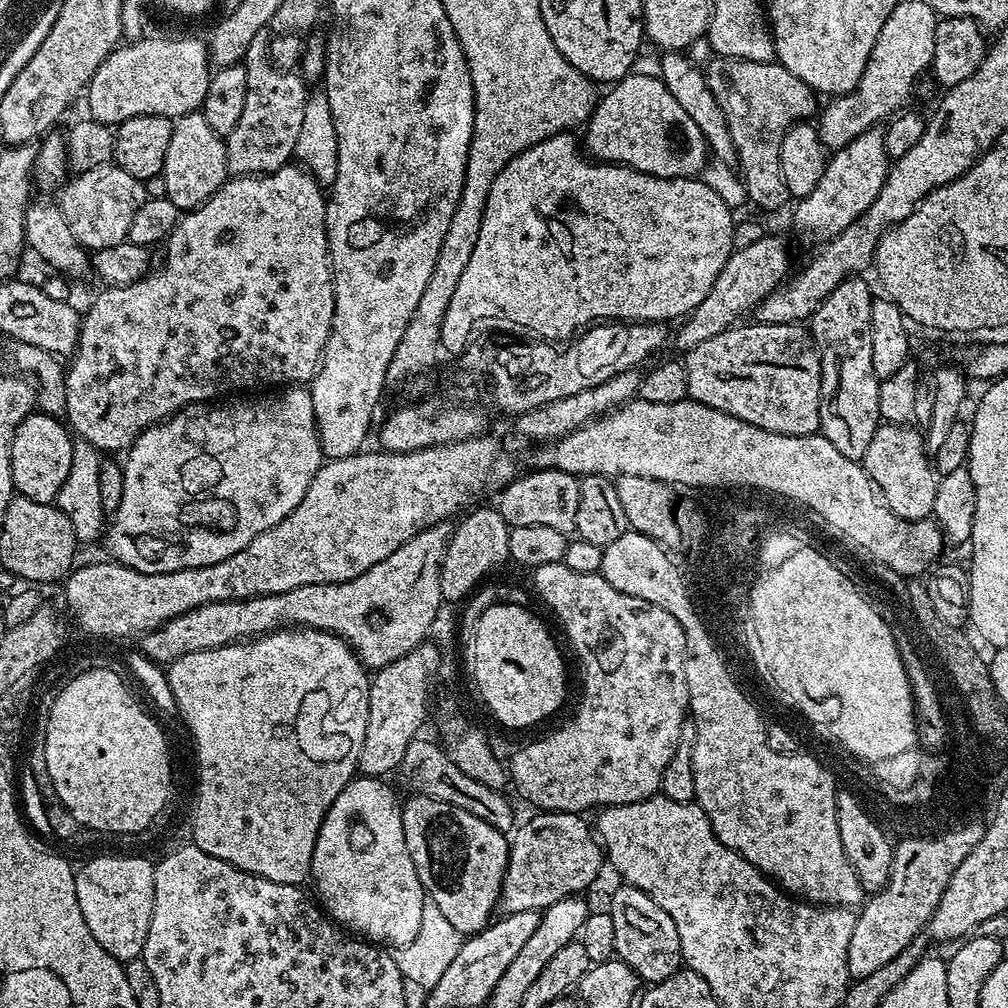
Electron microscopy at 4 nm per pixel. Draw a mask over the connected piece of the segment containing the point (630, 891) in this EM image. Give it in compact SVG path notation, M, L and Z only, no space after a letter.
M626 883L619 887L613 890L612 901L606 905L606 911L614 920L615 955L626 962L645 985L660 984L682 968L674 918L670 918L670 914L666 914L650 894Z

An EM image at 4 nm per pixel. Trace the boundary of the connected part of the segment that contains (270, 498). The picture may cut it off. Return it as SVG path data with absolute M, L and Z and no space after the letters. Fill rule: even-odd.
M288 386L277 392L280 392L277 396L260 396L257 400L224 398L219 402L189 404L187 408L175 412L173 416L161 420L159 424L151 424L149 428L145 428L144 433L129 446L123 457L122 502L118 502L118 510L111 513L106 524L106 531L102 536L102 544L108 547L108 552L112 555L109 557L115 563L125 564L128 568L146 574L166 574L183 568L210 566L214 562L222 562L238 554L238 550L250 546L250 542L254 542L258 534L278 526L282 518L286 518L296 509L298 502L302 502L314 474L318 474L321 464L325 463L326 457L320 448L311 391L304 386ZM276 448L280 452L288 452L288 460L275 460Z

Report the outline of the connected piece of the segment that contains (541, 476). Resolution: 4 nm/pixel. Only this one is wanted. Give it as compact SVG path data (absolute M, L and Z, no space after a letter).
M537 468L528 470L525 476L519 476L501 487L500 497L494 501L496 511L502 514L509 528L551 526L552 529L565 534L575 533L580 493L579 479L557 468Z

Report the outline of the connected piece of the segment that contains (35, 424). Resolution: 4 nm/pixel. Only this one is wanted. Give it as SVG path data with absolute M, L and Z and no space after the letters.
M33 411L16 427L10 442L13 489L34 502L53 503L58 490L62 490L62 482L66 482L66 474L70 474L72 441L73 437L61 419L46 412Z

